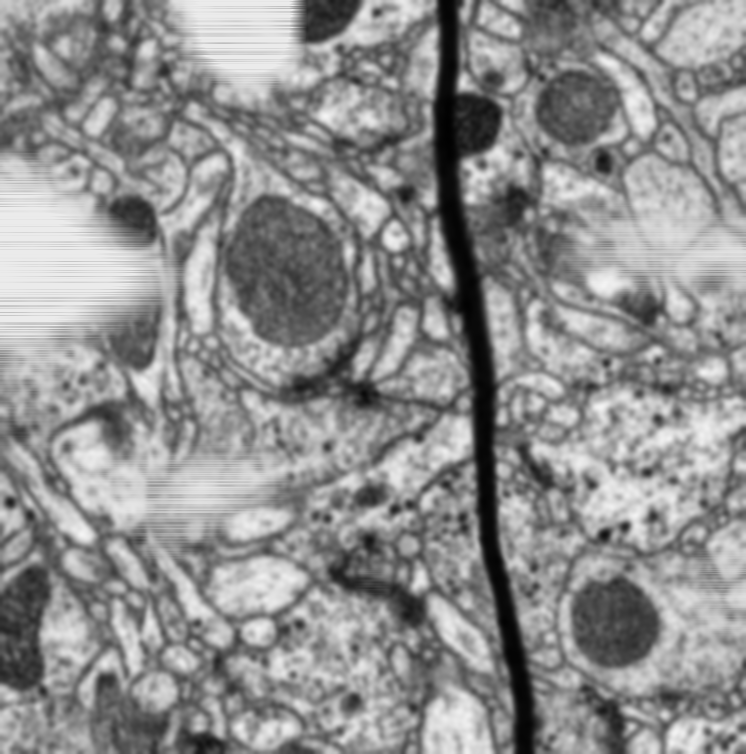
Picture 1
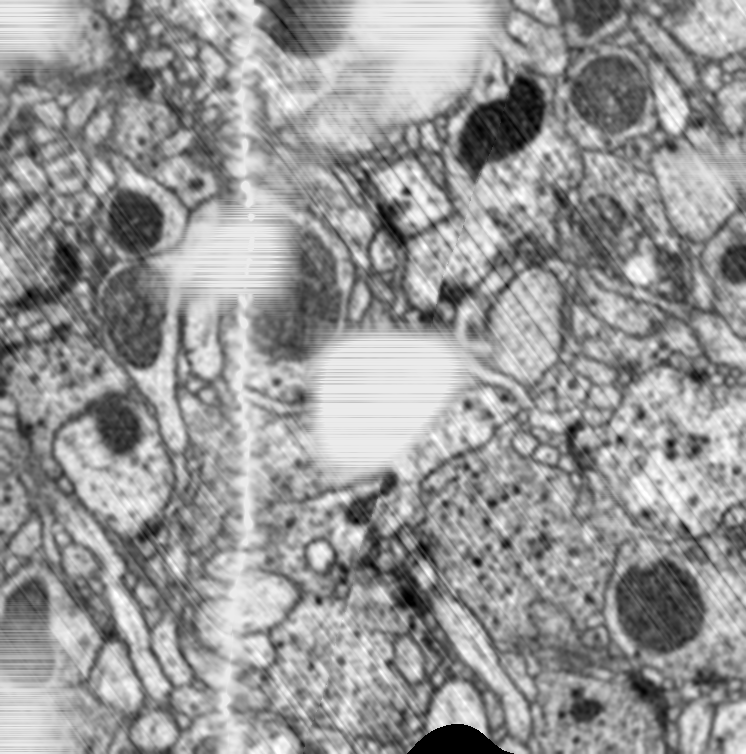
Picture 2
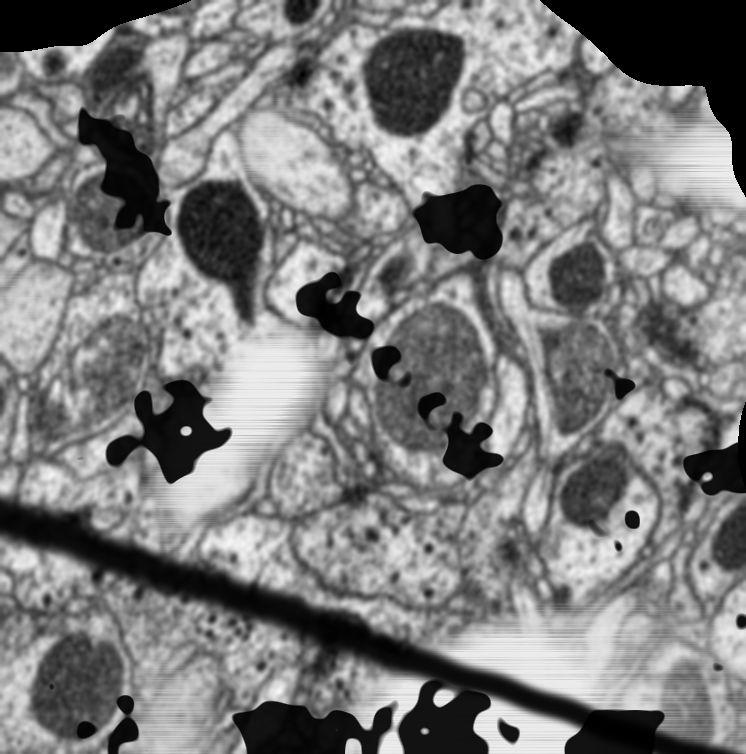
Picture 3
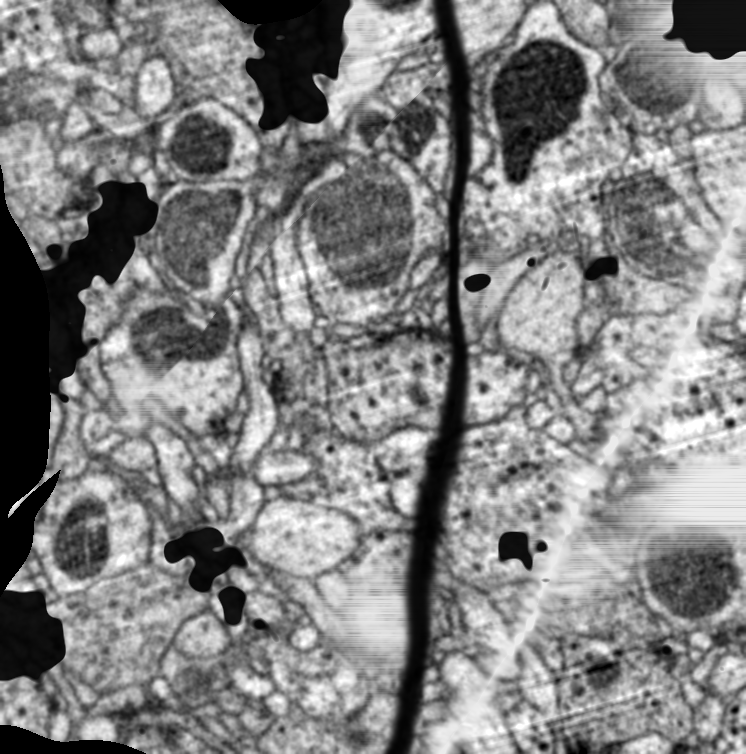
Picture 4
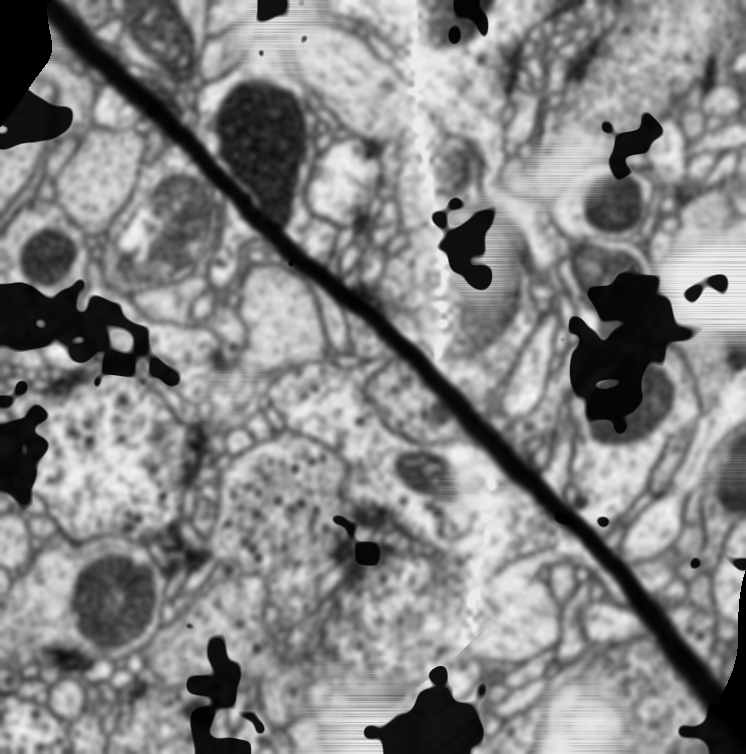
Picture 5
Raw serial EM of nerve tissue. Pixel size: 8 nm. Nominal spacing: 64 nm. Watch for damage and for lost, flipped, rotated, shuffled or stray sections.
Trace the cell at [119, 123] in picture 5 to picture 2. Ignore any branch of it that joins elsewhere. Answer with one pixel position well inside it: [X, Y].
[674, 112]

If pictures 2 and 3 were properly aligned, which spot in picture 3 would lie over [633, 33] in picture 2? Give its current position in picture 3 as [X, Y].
[86, 152]

